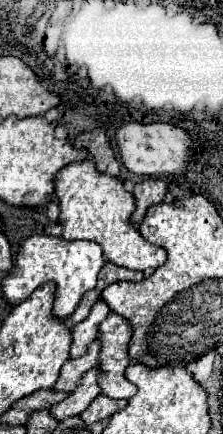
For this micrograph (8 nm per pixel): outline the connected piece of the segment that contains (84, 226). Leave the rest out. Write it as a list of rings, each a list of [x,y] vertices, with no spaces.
[[[91,158],[59,170],[55,176],[55,196],[59,202],[59,224],[63,226],[61,238],[97,242],[103,248],[105,258],[121,268],[151,272],[165,264],[167,252],[149,244],[129,222],[129,216],[135,210],[133,194],[123,188],[119,178],[97,172]]]

